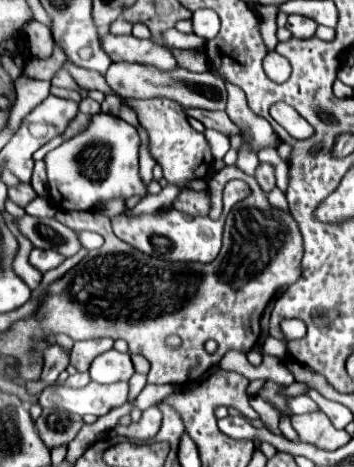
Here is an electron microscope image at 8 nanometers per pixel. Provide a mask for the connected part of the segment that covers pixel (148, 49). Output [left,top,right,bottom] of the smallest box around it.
[101,34,179,72]

